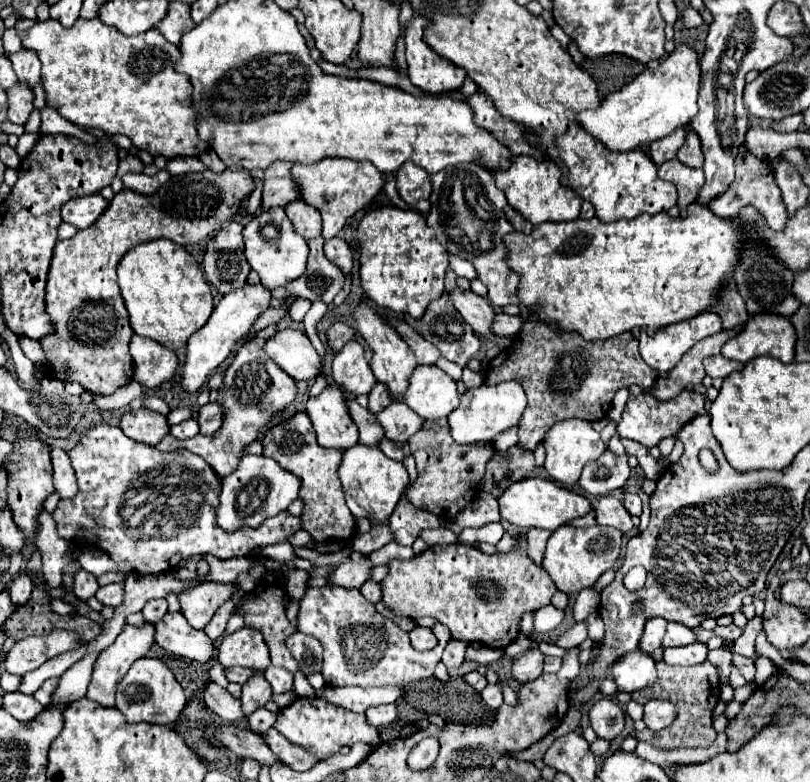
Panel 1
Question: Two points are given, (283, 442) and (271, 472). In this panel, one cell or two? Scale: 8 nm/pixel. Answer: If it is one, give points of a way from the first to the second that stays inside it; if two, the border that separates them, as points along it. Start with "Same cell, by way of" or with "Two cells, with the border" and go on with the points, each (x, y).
Two cells, with the border (263, 454), (265, 457), (277, 462), (284, 470), (291, 471), (292, 474), (299, 477), (301, 482), (299, 498)

